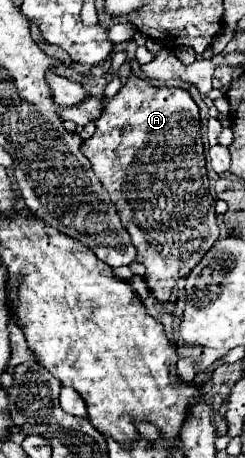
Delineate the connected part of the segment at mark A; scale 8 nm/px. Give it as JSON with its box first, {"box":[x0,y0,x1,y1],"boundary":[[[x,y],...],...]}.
{"box":[83,75,219,301],"boundary":[[[131,75],[127,79],[127,83],[119,89],[119,93],[107,101],[101,119],[95,123],[95,135],[87,141],[83,141],[83,155],[91,161],[91,167],[97,175],[97,179],[103,183],[103,187],[109,191],[113,203],[117,205],[119,217],[123,221],[123,227],[129,231],[131,241],[137,249],[137,261],[143,263],[147,267],[147,287],[149,291],[155,295],[155,299],[159,301],[167,301],[177,279],[179,277],[187,277],[191,273],[191,269],[203,259],[203,255],[213,247],[213,243],[219,237],[219,227],[217,227],[217,219],[215,219],[215,199],[209,193],[209,179],[207,179],[207,169],[205,169],[205,155],[203,155],[203,141],[201,141],[201,121],[199,121],[199,107],[195,105],[195,101],[191,99],[191,95],[185,89],[169,89],[169,87],[151,87],[147,81]]]}

